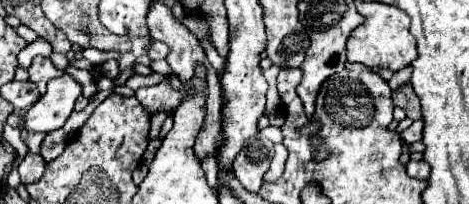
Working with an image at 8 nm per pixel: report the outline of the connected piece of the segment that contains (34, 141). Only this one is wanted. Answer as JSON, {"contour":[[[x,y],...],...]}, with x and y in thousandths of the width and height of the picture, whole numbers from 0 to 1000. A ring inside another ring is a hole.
{"contour":[[[45,642],[45,672],[58,701],[66,750],[83,750],[83,721],[87,721],[87,691],[92,691],[96,652],[58,652],[58,642]]]}

